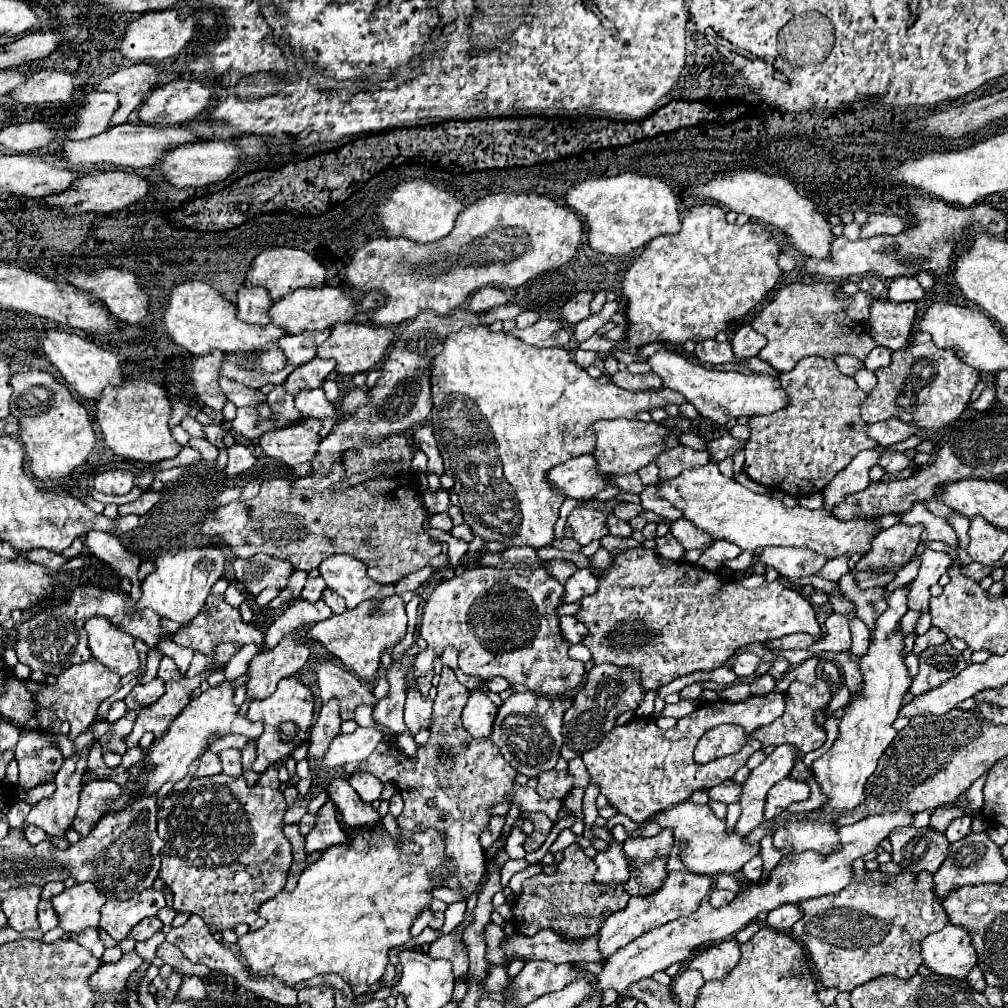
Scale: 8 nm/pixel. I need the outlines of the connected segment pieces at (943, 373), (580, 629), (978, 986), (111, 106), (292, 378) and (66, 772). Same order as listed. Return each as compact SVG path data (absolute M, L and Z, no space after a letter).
M933 342L911 344L893 352L891 364L879 368L875 374L877 386L863 402L861 418L865 422L879 422L889 416L897 416L903 422L913 422L925 430L939 430L957 420L979 380L979 372L963 364L953 350L937 348Z
M561 616L559 618L559 628L563 630L563 638L571 644L577 644L583 640L583 634L587 634L587 628L579 624L573 616Z
M973 968L971 972L969 972L969 976L967 976L967 982L975 988L975 990L979 990L979 992L983 992L983 988L987 986L987 982L983 980L983 972L981 972L981 968Z
M89 92L85 104L79 108L79 120L75 128L67 132L69 140L83 140L97 136L111 128L111 116L119 108L119 98L115 92Z
M315 356L303 366L297 366L285 380L283 388L293 396L303 388L319 388L323 380L335 370L335 360L325 360Z
M91 732L79 734L75 740L69 740L65 734L59 734L59 750L63 754L63 766L55 774L57 790L51 798L45 798L37 806L33 806L33 810L29 812L29 816L21 827L23 833L25 833L27 826L31 824L43 828L49 836L59 836L59 838L65 836L65 832L71 828L71 822L73 822L75 812L77 812L77 802L79 802L79 792L81 792L81 776L87 770L87 754L89 754L89 748L91 748L93 740L95 738L91 736Z

